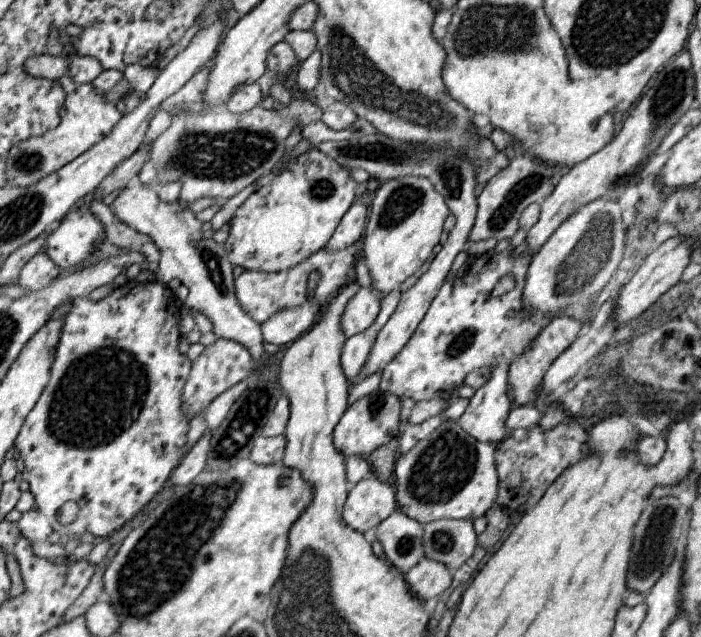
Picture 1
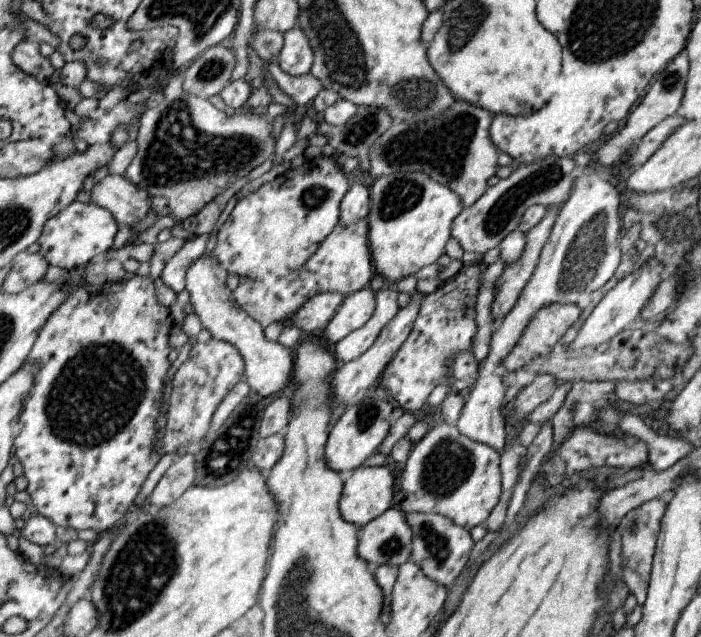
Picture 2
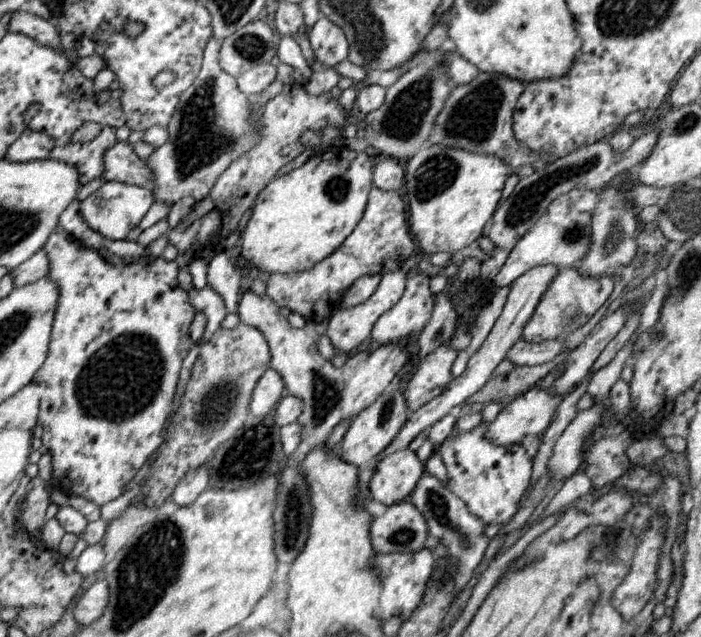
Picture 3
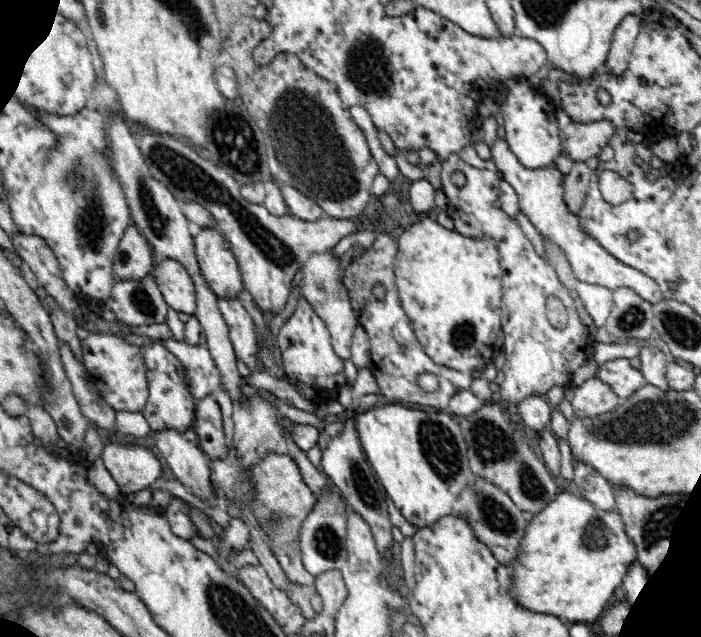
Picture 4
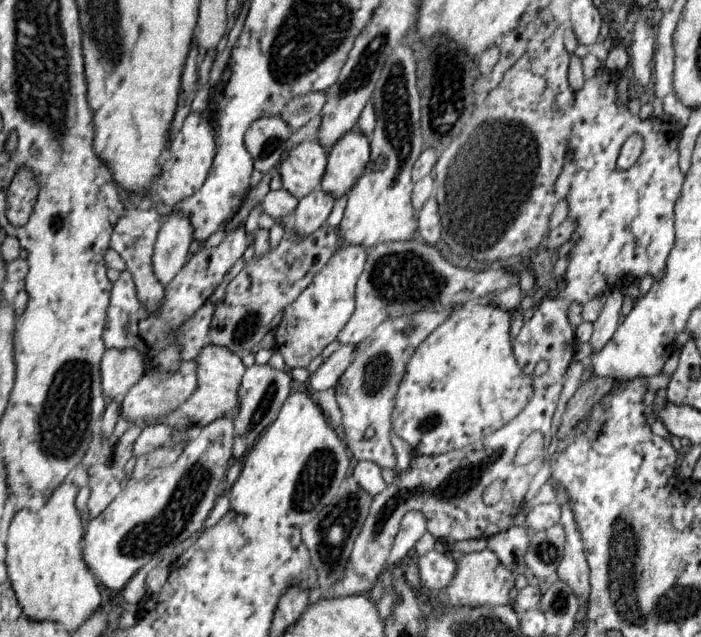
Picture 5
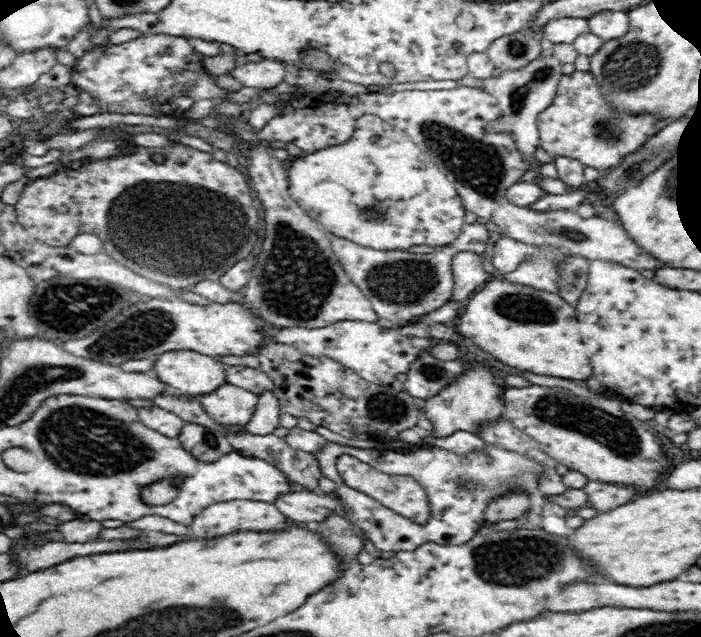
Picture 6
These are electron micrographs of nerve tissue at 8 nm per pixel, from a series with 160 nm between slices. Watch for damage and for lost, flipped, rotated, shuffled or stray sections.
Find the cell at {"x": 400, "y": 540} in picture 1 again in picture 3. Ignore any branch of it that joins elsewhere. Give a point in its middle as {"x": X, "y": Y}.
{"x": 402, "y": 529}

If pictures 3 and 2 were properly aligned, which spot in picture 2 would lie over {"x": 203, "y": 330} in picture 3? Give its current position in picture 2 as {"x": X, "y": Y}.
{"x": 174, "y": 345}

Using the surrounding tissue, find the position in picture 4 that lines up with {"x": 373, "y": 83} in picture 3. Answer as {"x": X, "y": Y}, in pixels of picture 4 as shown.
{"x": 543, "y": 415}

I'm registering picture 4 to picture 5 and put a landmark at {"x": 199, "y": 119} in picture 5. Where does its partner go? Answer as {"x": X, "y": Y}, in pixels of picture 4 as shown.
{"x": 85, "y": 337}

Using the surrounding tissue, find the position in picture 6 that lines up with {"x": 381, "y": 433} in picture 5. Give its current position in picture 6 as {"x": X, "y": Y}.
{"x": 451, "y": 255}

